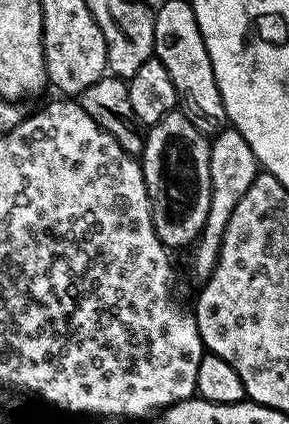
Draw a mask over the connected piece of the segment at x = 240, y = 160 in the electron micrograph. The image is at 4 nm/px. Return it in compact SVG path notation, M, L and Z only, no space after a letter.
M226 128L221 134L211 139L210 152L210 212L206 212L206 224L200 237L191 247L192 255L188 258L188 270L197 278L197 283L207 282L218 264L218 256L222 248L222 236L226 232L226 224L230 224L230 216L234 208L238 208L238 200L246 196L250 184L262 173L260 161L254 156L254 148L246 144L246 136L242 132Z

